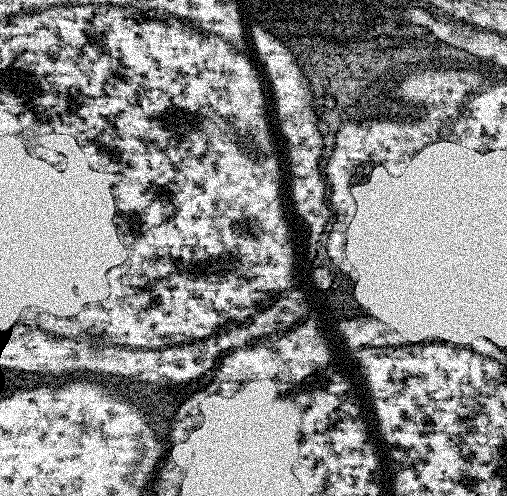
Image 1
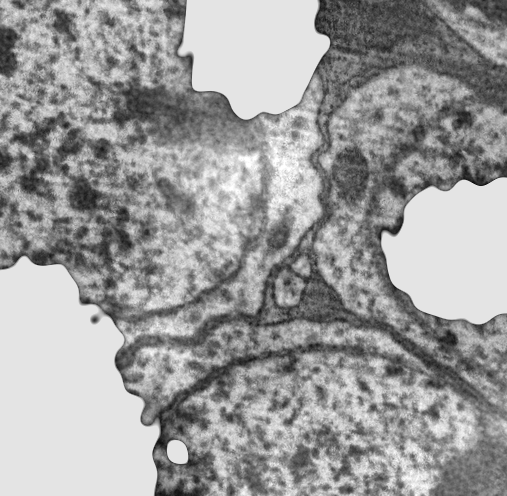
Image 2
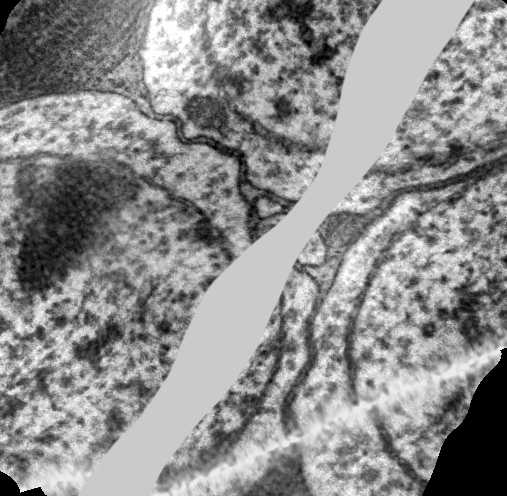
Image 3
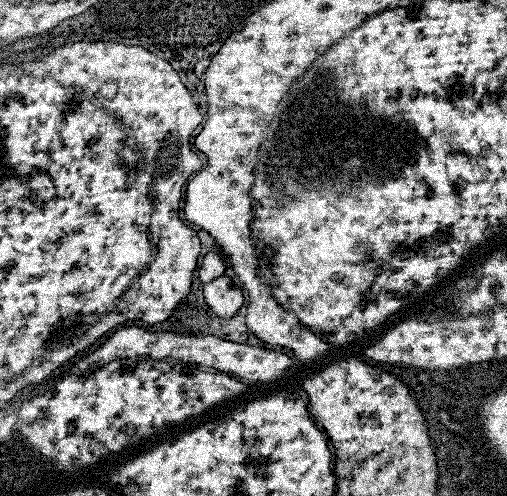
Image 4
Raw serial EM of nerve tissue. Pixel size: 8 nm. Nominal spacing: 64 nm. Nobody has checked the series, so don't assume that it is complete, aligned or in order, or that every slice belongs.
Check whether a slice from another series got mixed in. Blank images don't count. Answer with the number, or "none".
none

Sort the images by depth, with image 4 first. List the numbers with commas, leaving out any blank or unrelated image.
4, 3, 2, 1

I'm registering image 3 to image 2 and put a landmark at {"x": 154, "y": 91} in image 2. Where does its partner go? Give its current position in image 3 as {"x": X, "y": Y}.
{"x": 29, "y": 237}

